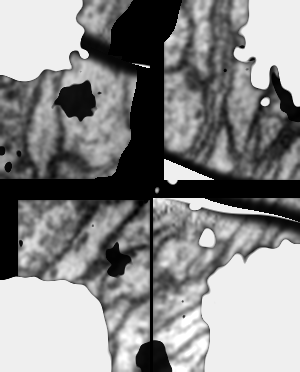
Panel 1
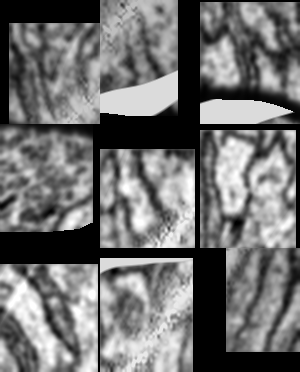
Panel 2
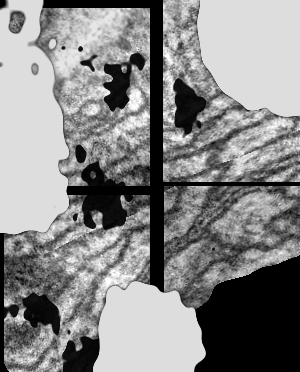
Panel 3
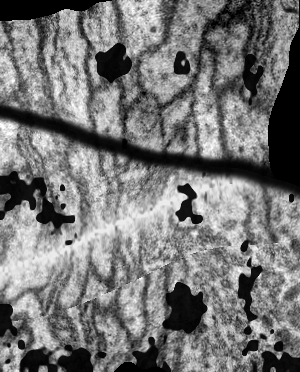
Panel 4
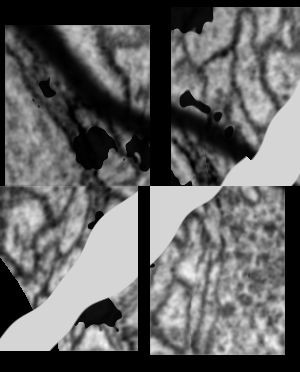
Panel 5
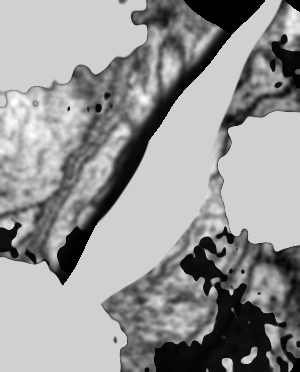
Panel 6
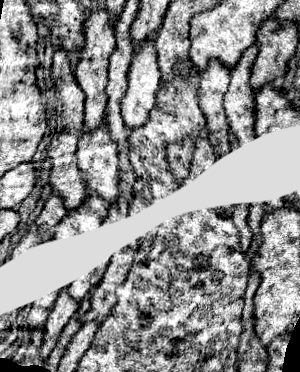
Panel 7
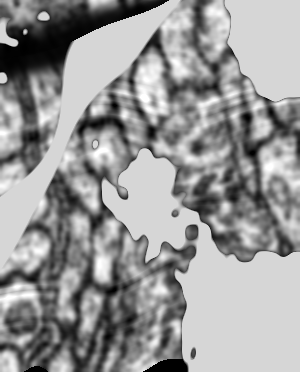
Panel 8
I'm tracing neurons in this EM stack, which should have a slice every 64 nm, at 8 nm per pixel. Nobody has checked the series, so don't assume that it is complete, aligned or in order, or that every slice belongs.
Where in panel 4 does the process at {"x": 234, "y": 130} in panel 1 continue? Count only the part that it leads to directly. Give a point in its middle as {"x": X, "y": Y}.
{"x": 50, "y": 140}

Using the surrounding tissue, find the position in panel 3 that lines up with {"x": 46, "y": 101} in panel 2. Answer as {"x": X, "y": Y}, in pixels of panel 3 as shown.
{"x": 131, "y": 157}

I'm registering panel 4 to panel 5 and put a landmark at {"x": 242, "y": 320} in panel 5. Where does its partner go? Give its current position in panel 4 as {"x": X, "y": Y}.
{"x": 207, "y": 342}

